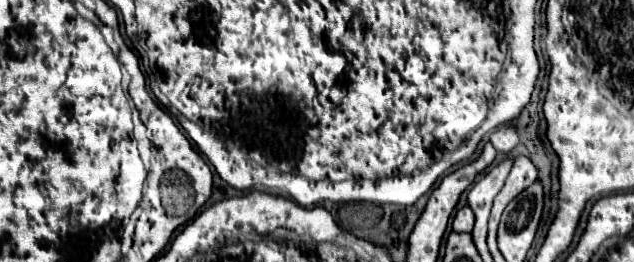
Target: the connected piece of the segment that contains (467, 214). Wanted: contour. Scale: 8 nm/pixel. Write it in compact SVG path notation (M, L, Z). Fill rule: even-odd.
M463 206L461 210L457 210L457 214L453 218L453 230L455 232L471 232L473 222L475 222L475 218L471 216L471 208Z

